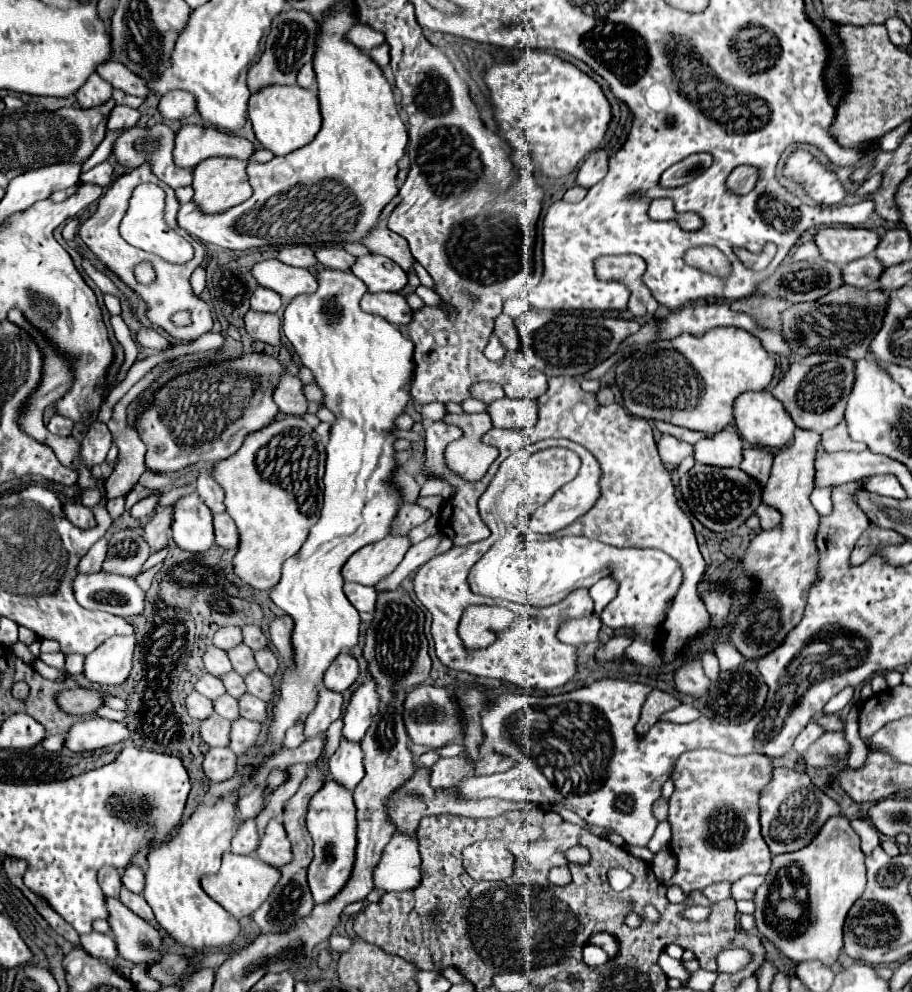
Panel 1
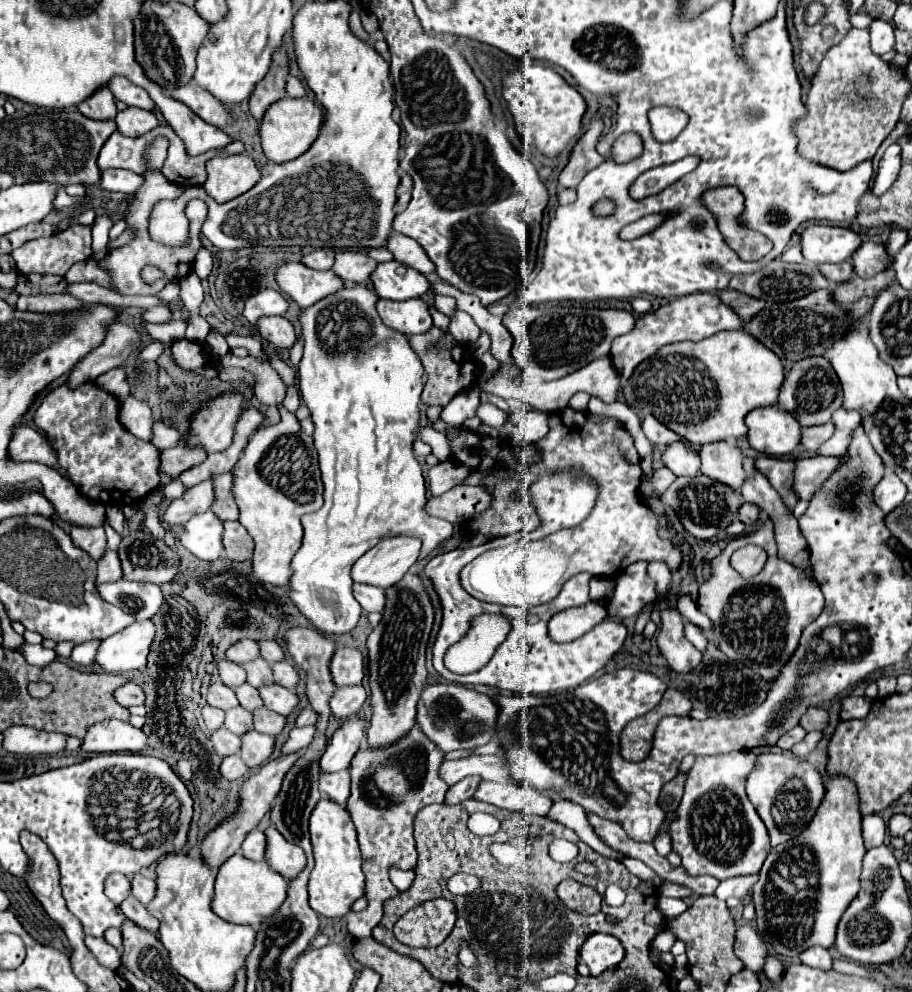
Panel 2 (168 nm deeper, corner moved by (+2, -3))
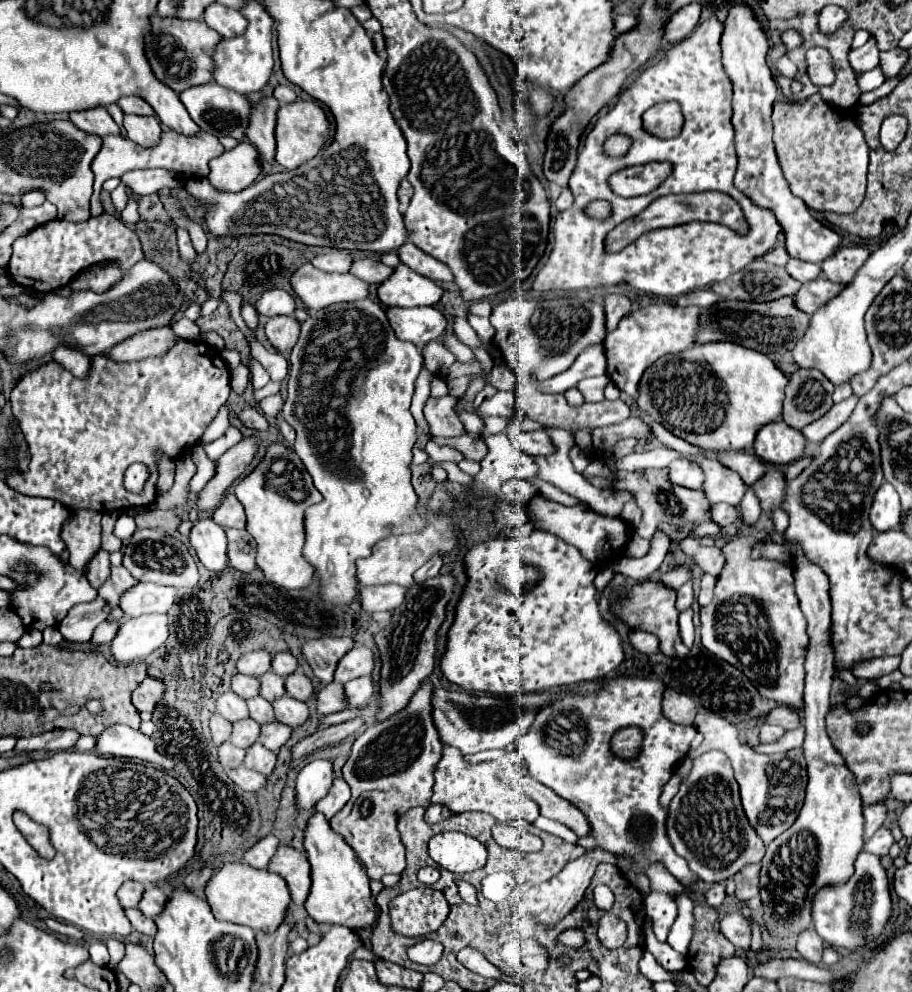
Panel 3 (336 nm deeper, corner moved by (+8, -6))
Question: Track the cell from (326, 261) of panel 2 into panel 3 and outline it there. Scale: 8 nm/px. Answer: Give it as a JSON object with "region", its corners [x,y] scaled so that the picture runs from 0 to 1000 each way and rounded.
{"region":[[[362,253],[355,257],[346,257],[342,261],[342,267],[353,273],[366,273],[366,275],[382,275],[386,269],[386,257],[382,253]]]}

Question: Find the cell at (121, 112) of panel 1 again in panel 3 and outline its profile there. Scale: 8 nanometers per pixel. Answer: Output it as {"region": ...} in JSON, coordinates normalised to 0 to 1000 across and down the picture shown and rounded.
{"region":[[[138,116],[136,118],[138,138],[156,148],[169,148],[178,138],[178,126],[173,118],[154,118],[154,116]]]}

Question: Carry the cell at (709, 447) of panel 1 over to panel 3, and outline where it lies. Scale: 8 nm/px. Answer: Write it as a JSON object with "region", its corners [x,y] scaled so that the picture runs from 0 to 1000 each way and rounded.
{"region":[[[768,465],[768,471],[774,479],[774,491],[772,497],[779,507],[798,507],[803,511],[809,511],[820,489],[809,481],[809,477],[796,473],[794,469],[787,469],[787,465]]]}

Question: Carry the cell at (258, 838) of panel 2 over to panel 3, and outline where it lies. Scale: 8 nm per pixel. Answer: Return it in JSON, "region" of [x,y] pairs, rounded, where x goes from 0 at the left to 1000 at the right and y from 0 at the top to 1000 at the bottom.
{"region":[[[300,842],[289,844],[287,848],[283,848],[283,852],[279,852],[279,856],[272,856],[268,860],[268,870],[276,872],[281,876],[292,876],[294,870],[296,870],[296,866],[300,864],[305,852],[307,852],[305,844],[300,844]]]}

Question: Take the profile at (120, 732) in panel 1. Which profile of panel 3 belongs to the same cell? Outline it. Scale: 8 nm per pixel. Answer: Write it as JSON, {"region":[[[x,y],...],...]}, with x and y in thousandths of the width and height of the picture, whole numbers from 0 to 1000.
{"region":[[[123,731],[116,735],[116,739],[107,743],[103,757],[114,763],[132,763],[169,771],[178,769],[178,761],[171,757],[169,747],[138,731]]]}

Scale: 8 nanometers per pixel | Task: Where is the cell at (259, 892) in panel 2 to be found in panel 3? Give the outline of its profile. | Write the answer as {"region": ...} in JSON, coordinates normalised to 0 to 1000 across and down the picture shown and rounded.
{"region":[[[250,870],[237,878],[226,892],[226,906],[235,924],[241,928],[270,932],[289,941],[300,941],[318,914],[318,900],[311,886],[292,876],[279,876],[270,870]]]}

